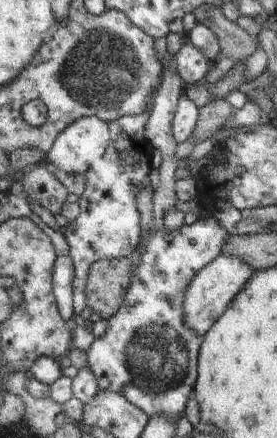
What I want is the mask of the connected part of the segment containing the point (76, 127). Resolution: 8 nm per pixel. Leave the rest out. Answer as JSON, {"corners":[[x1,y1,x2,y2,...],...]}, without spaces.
{"corners":[[94,116,73,121,55,139,45,163,51,162,72,175,86,173,90,164,104,155,110,143,108,124]]}

